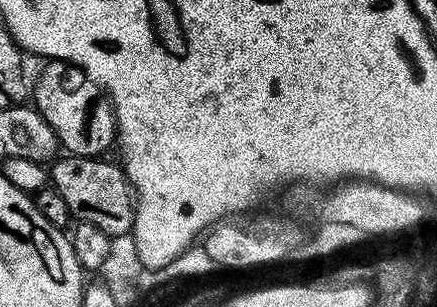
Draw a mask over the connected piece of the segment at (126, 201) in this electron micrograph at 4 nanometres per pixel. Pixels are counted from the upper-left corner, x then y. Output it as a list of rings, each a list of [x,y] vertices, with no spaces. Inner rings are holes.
[[[60,156],[50,166],[49,181],[61,195],[61,199],[65,199],[65,207],[69,207],[76,222],[92,224],[99,227],[109,238],[118,239],[132,232],[137,198],[127,174],[116,162],[114,165],[107,160],[103,157]]]

